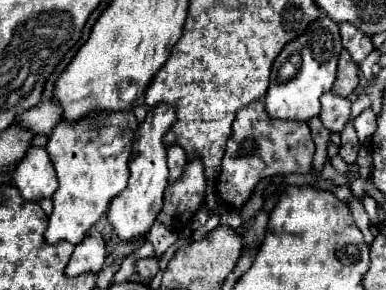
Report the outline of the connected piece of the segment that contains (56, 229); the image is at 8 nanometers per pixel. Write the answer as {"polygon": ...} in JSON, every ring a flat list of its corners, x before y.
{"polygon":[[92,111,78,123,60,121,46,143,46,153,58,173,60,187,54,193,54,211,48,219,44,233,48,243,66,239,78,245,86,231,98,223,108,211,108,203,126,189,128,181,128,157,136,135,138,121,132,111]]}

